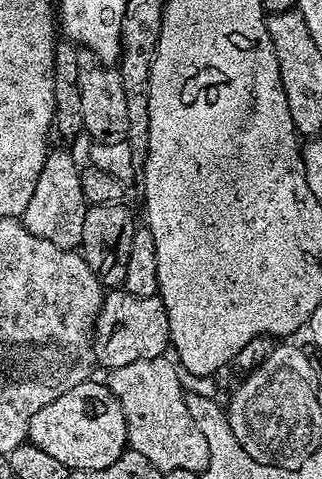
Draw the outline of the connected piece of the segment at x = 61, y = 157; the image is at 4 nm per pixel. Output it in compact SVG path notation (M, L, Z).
M49 150L38 185L34 185L34 197L30 197L30 205L26 205L22 216L24 228L34 233L34 237L42 237L42 241L58 245L58 249L75 251L82 241L82 225L86 221L88 208L75 157L68 151Z

